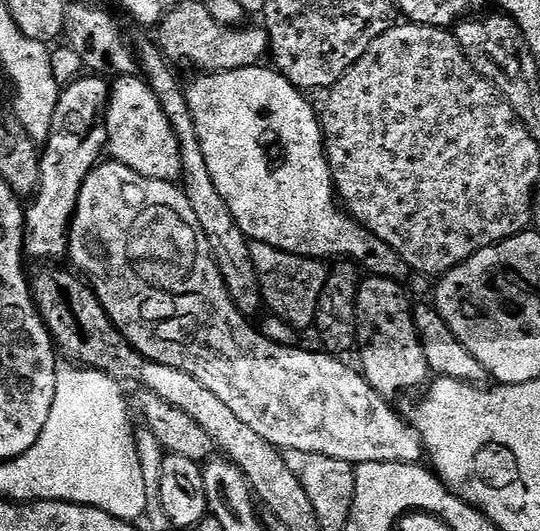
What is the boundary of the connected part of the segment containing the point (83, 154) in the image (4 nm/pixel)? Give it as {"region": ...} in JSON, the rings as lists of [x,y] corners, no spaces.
{"region":[[[60,120],[60,128],[56,128],[56,136],[49,135],[48,141],[52,144],[52,152],[48,154],[48,160],[41,156],[40,165],[44,168],[44,187],[38,190],[35,197],[36,205],[29,207],[26,212],[26,248],[36,256],[41,256],[44,260],[52,260],[55,256],[63,257],[68,250],[68,230],[72,223],[72,215],[76,212],[76,202],[82,182],[89,172],[97,167],[97,163],[92,160],[92,152],[96,152],[96,144],[92,144],[92,136],[88,136],[88,128],[80,124],[80,132],[72,132],[64,120]]]}

